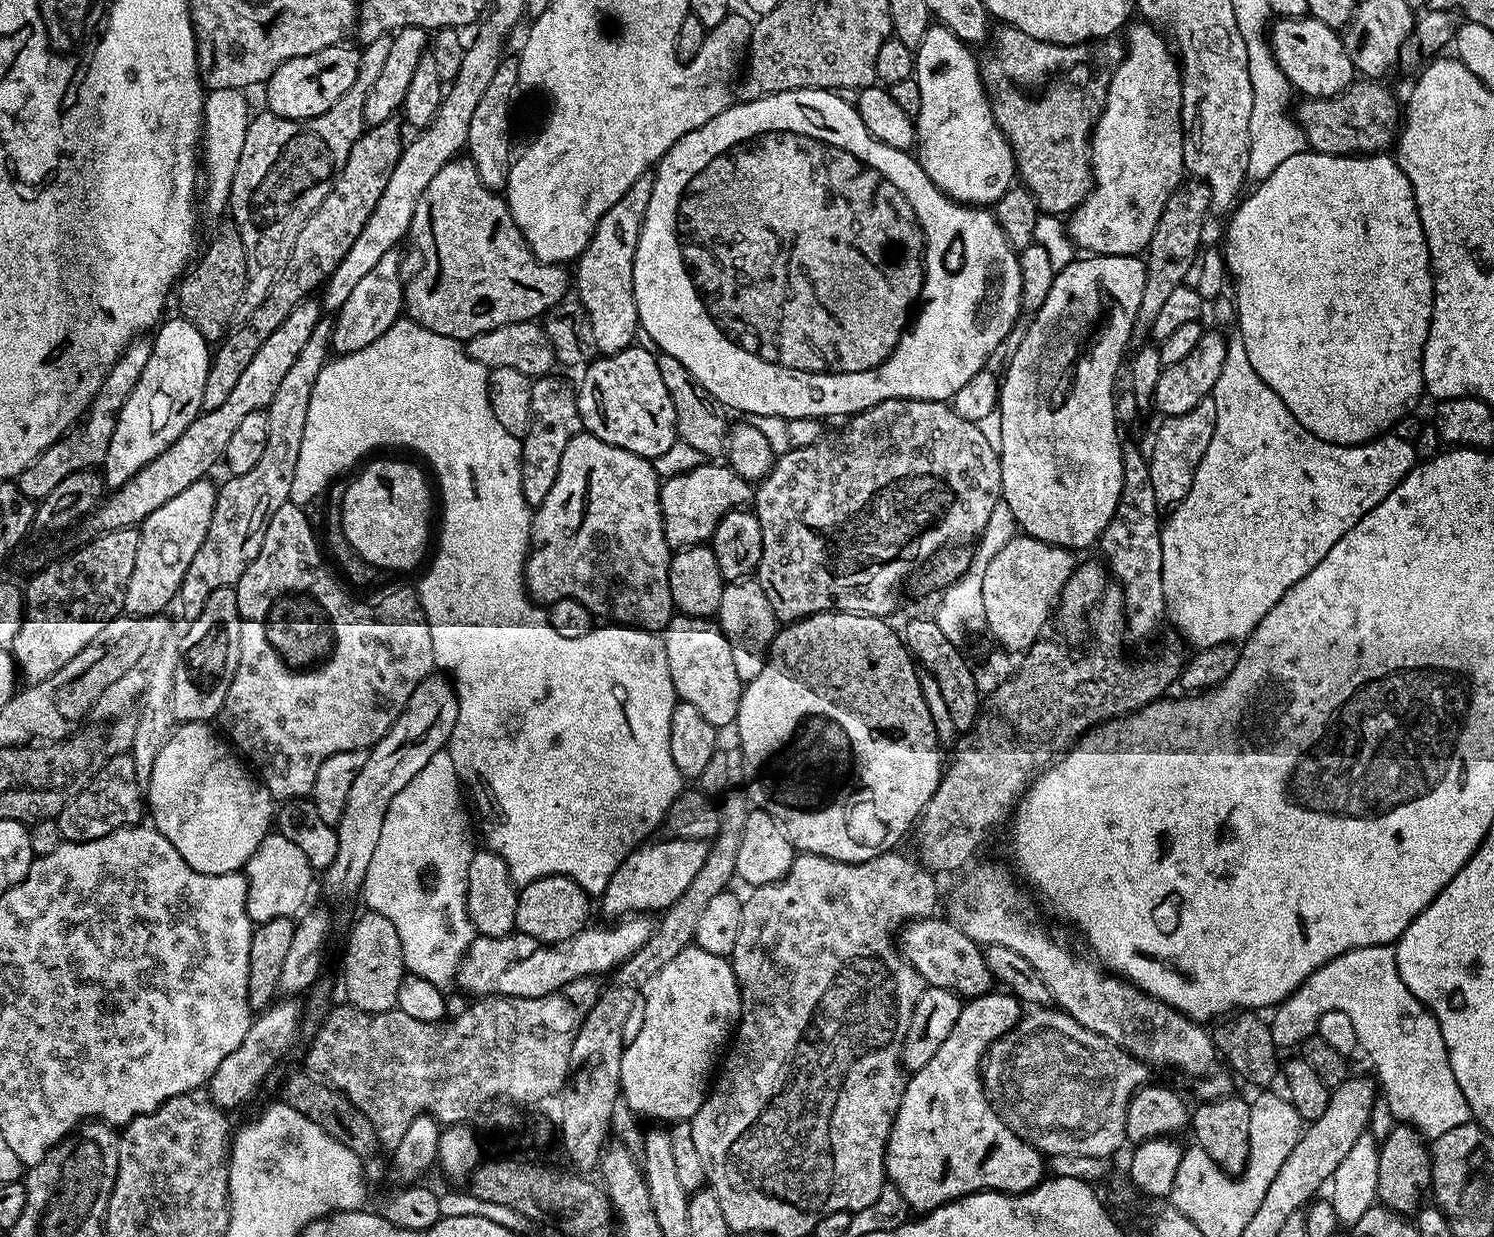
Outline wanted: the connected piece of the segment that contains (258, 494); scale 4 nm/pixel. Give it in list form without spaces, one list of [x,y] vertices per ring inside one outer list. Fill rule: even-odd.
[[[321,318],[318,326],[314,326],[314,334],[310,334],[306,346],[298,353],[294,366],[282,377],[274,402],[270,402],[266,410],[270,431],[258,466],[246,474],[229,475],[228,481],[219,485],[210,530],[206,530],[206,538],[186,570],[186,578],[182,578],[178,605],[185,621],[194,621],[202,614],[206,598],[210,598],[214,590],[231,588],[240,581],[242,574],[246,574],[246,566],[250,566],[250,562],[258,558],[258,550],[262,550],[262,538],[266,538],[266,526],[274,510],[289,503],[290,485],[294,482],[294,470],[298,470],[298,453],[306,430],[306,410],[310,410],[310,394],[314,394],[318,374],[329,363],[331,346],[332,320]]]

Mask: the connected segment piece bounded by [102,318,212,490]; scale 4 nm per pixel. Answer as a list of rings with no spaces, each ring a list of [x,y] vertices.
[[[165,319],[155,329],[150,362],[146,362],[142,378],[138,378],[134,390],[130,390],[116,419],[114,438],[110,438],[110,450],[102,465],[104,483],[109,489],[121,488],[123,484],[130,482],[130,478],[134,478],[134,474],[138,474],[138,470],[142,470],[142,466],[154,462],[154,458],[158,458],[162,450],[169,448],[178,438],[182,438],[182,430],[186,430],[186,426],[190,426],[190,422],[194,422],[202,411],[202,389],[206,386],[206,374],[212,365],[210,341],[202,338],[202,334],[198,334],[198,330],[189,320],[175,319]]]

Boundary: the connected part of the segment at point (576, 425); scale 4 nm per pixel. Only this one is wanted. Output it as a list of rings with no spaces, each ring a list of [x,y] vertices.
[[[549,374],[532,381],[530,390],[530,430],[522,437],[520,446],[520,465],[522,466],[522,494],[526,498],[528,507],[535,510],[542,502],[546,502],[546,494],[550,494],[554,487],[554,478],[558,478],[558,466],[562,466],[562,454],[570,438],[574,438],[582,431],[580,411],[578,410],[577,389],[572,388],[557,374]]]

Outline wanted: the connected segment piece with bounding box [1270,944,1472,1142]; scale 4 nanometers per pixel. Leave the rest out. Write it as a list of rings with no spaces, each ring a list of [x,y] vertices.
[[[1379,944],[1343,952],[1341,956],[1336,956],[1314,970],[1314,974],[1310,974],[1310,978],[1306,978],[1306,982],[1302,982],[1302,986],[1298,986],[1294,994],[1275,1005],[1271,1013],[1273,1016],[1270,1017],[1270,1025],[1277,1048],[1295,1049],[1308,1037],[1316,1035],[1318,1018],[1322,1018],[1322,1014],[1330,1014],[1330,1010],[1342,1010],[1342,1014],[1349,1016],[1359,1051],[1364,1051],[1369,1062],[1376,1067],[1374,1076],[1378,1081],[1379,1091],[1382,1099],[1389,1104],[1396,1122],[1416,1129],[1425,1141],[1431,1142],[1442,1134],[1447,1134],[1449,1130],[1454,1130],[1454,1126],[1462,1126],[1472,1120],[1470,1106],[1462,1090],[1458,1090],[1458,1082],[1454,1082],[1454,1070],[1450,1070],[1448,1048],[1442,1042],[1440,1024],[1420,1000],[1410,994],[1406,982],[1402,982],[1393,945]]]

